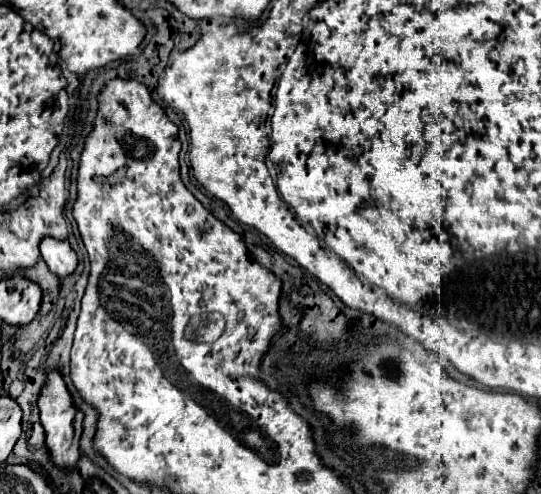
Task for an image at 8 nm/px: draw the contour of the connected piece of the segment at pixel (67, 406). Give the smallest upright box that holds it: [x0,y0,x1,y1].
[38,370,84,470]

